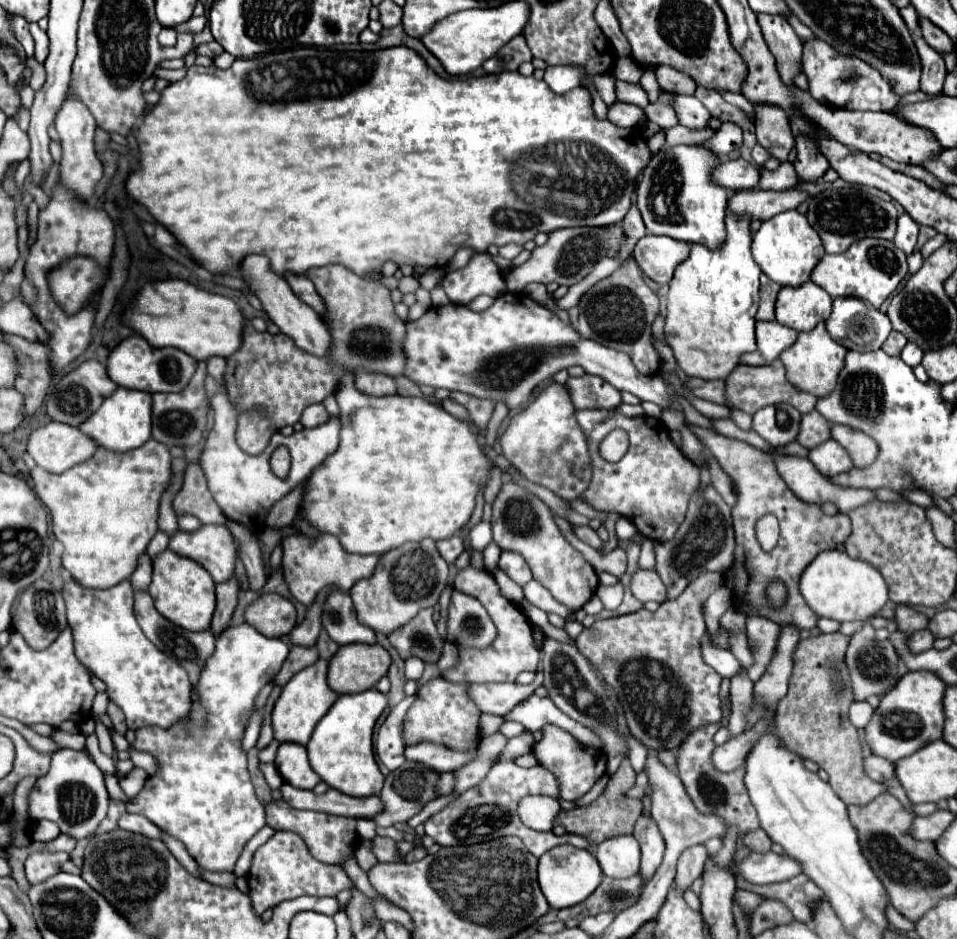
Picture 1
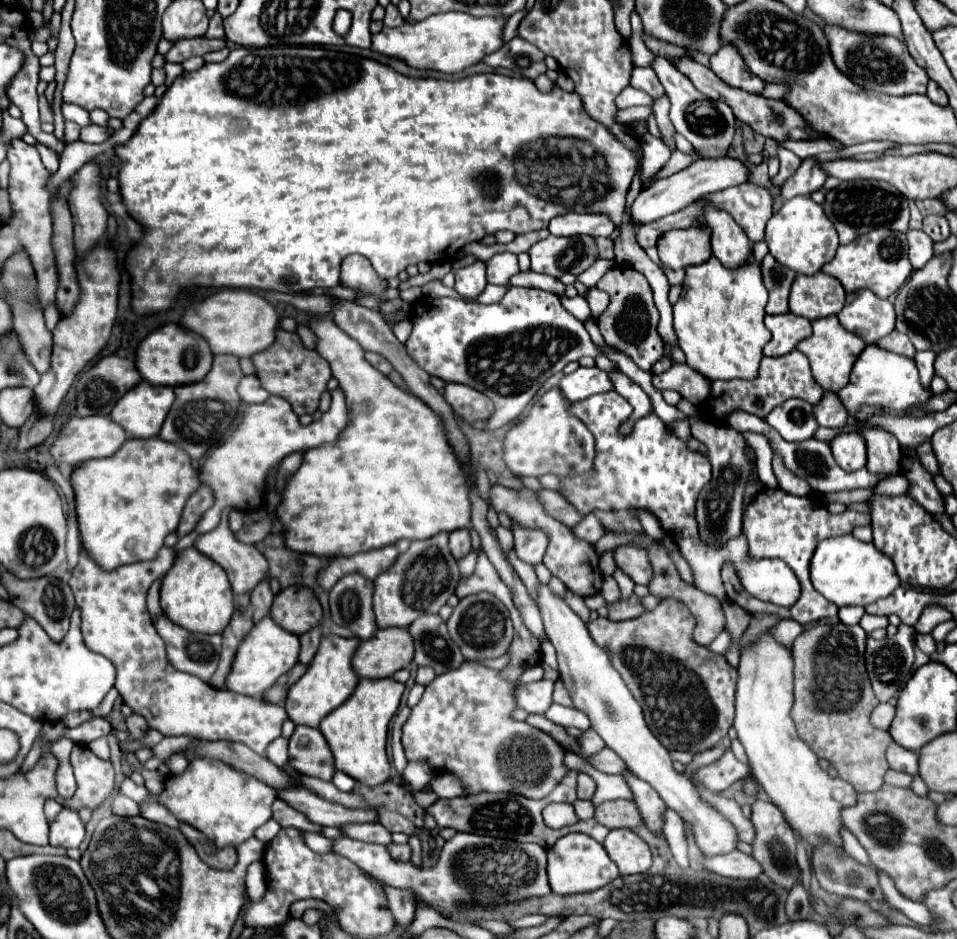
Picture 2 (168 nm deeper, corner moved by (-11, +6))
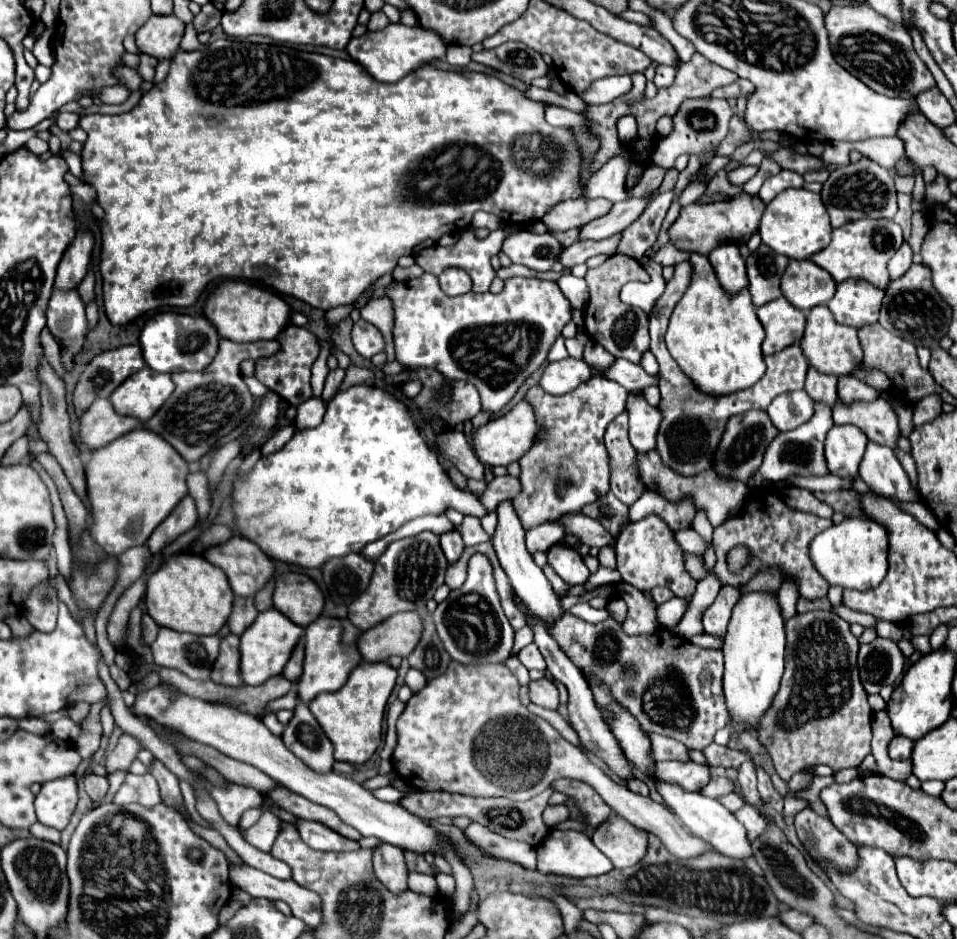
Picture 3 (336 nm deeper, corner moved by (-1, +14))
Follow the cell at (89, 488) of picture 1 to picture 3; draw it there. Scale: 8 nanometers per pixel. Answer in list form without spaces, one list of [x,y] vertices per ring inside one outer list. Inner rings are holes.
[[[144,428],[132,430],[126,436],[114,440],[114,444],[94,450],[92,460],[86,464],[86,496],[90,502],[88,514],[92,518],[90,536],[94,536],[94,542],[106,554],[114,554],[114,556],[120,556],[132,546],[146,544],[154,528],[188,494],[186,476],[188,476],[186,460],[182,460],[182,456],[178,456],[178,452],[166,440],[162,440],[162,436]]]

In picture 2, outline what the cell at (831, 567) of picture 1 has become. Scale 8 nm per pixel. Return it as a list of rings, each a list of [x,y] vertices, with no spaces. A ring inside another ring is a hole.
[[[850,534],[828,538],[818,544],[810,562],[810,576],[814,588],[836,606],[866,606],[890,596],[900,586],[892,560],[888,560],[888,556],[884,556],[872,542],[860,542]]]

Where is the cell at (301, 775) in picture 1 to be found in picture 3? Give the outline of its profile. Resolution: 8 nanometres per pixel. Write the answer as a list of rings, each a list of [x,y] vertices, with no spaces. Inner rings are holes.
[[[306,704],[294,708],[292,720],[286,724],[282,740],[314,772],[330,772],[334,764],[332,742],[322,732],[316,718],[308,712]]]

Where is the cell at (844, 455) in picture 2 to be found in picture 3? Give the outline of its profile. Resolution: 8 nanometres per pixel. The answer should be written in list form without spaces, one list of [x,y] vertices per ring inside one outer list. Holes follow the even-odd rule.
[[[832,426],[824,446],[830,472],[836,476],[858,476],[858,464],[866,444],[866,434],[860,428]]]

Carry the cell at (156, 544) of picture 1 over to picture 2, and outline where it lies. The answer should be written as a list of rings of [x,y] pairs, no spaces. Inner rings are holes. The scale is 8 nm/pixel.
[[[80,548],[80,560],[70,576],[70,588],[76,596],[76,606],[80,608],[82,616],[82,636],[90,650],[106,656],[116,666],[116,688],[124,700],[136,714],[144,716],[148,720],[148,726],[162,732],[164,736],[194,736],[202,740],[230,740],[230,742],[242,742],[248,748],[252,748],[256,754],[264,756],[266,746],[282,734],[282,724],[288,720],[288,714],[284,710],[284,704],[270,704],[260,698],[242,696],[230,690],[218,690],[200,678],[178,672],[172,668],[172,664],[166,658],[164,640],[156,632],[150,614],[146,610],[146,592],[152,586],[156,578],[166,574],[170,566],[174,564],[174,550],[162,548],[154,560],[148,562],[136,562],[122,568],[114,568],[114,572],[104,572],[90,556]]]

